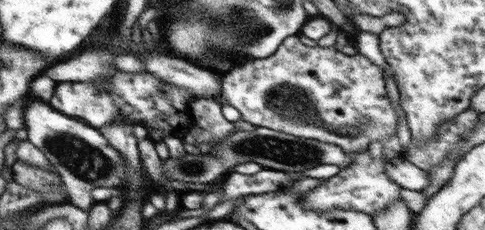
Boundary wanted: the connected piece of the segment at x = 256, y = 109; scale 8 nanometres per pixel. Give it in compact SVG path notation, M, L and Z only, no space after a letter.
M293 35L287 37L281 44L277 47L277 50L268 57L251 59L249 62L235 67L225 74L223 74L222 87L219 92L219 104L221 106L229 104L236 108L244 121L253 124L253 126L269 128L271 130L276 130L277 132L283 132L289 134L296 138L305 138L318 140L319 142L328 142L329 144L334 144L339 148L342 148L345 153L355 154L361 152L361 150L368 149L369 144L372 142L385 142L397 134L397 128L399 128L399 114L397 110L391 104L391 100L387 97L387 90L385 89L385 79L384 72L380 66L372 63L366 56L361 53L355 55L347 55L335 47L323 48L322 46L316 45L313 47L306 46L299 41L299 35Z

